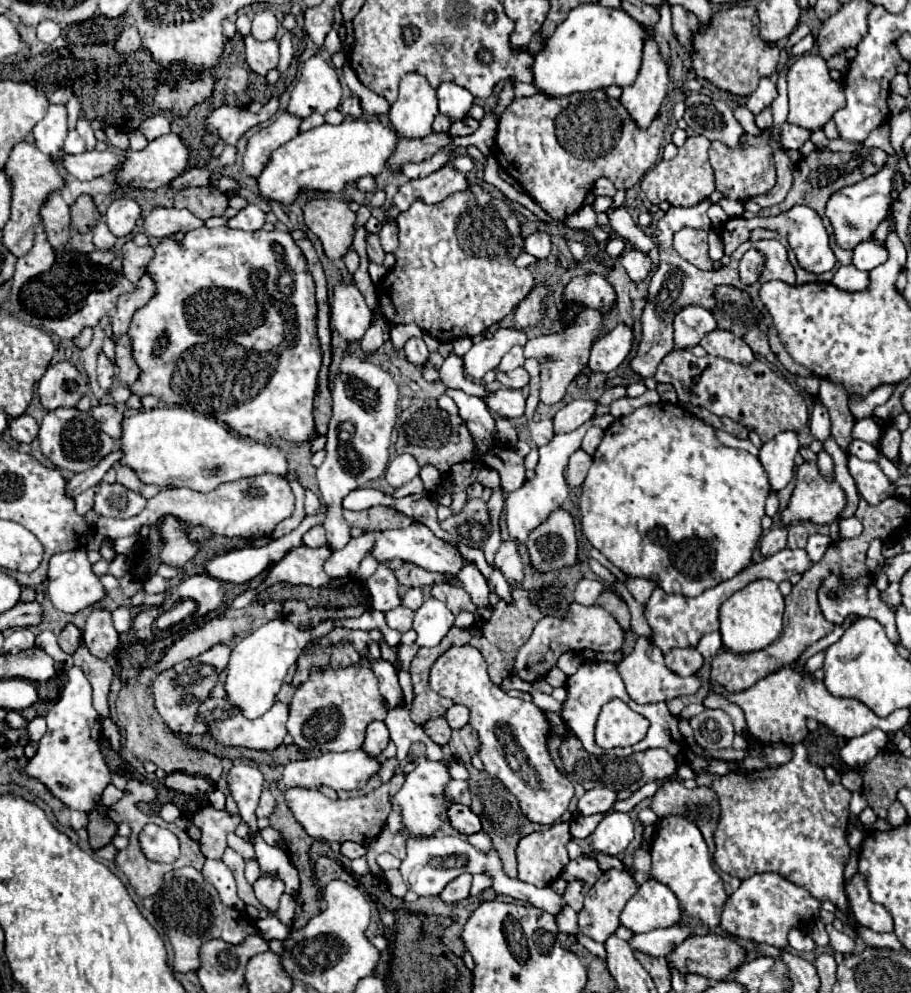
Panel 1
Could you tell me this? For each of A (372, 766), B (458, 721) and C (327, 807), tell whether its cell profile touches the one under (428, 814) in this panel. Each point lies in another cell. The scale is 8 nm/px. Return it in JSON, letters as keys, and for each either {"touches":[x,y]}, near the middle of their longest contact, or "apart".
{"A":"apart","B":"apart","C":{"touches":[397,790]}}

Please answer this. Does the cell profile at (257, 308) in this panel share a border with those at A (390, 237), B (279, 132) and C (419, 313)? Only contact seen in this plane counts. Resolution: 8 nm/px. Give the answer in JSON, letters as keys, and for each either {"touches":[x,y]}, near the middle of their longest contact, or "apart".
{"A":"apart","B":"apart","C":"apart"}

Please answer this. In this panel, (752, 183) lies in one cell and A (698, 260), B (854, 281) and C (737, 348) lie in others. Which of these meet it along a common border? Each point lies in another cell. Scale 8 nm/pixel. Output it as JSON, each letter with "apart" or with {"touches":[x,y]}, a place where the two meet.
{"A":"apart","B":"apart","C":"apart"}

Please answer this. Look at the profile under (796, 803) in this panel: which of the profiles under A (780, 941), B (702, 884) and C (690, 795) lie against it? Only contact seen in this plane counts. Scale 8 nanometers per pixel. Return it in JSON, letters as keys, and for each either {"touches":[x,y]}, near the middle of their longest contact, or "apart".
{"A":{"touches":[786,880]},"B":{"touches":[713,861]},"C":{"touches":[720,812]}}

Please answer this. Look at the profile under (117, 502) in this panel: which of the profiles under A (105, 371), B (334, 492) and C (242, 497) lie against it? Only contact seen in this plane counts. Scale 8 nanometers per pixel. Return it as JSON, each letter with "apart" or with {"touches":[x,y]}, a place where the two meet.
{"A":"apart","B":"apart","C":{"touches":[128,517]}}

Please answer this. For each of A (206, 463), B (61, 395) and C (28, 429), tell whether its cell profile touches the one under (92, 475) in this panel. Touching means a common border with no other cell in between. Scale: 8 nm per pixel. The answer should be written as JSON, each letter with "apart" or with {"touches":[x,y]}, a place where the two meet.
{"A":{"touches":[122,452]},"B":"apart","C":"apart"}

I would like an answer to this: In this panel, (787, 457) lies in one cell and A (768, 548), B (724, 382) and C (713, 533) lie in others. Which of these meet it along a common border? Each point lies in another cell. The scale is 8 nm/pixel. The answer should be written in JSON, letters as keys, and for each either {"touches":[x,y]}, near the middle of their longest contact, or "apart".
{"A":"apart","B":{"touches":[780,432]},"C":{"touches":[765,471]}}

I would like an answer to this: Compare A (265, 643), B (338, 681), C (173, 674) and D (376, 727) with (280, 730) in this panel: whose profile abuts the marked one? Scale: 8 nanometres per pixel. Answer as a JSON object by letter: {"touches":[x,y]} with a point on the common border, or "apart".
{"A":{"touches":[242,712]},"B":{"touches":[287,720]},"C":{"touches":[200,715]},"D":"apart"}

